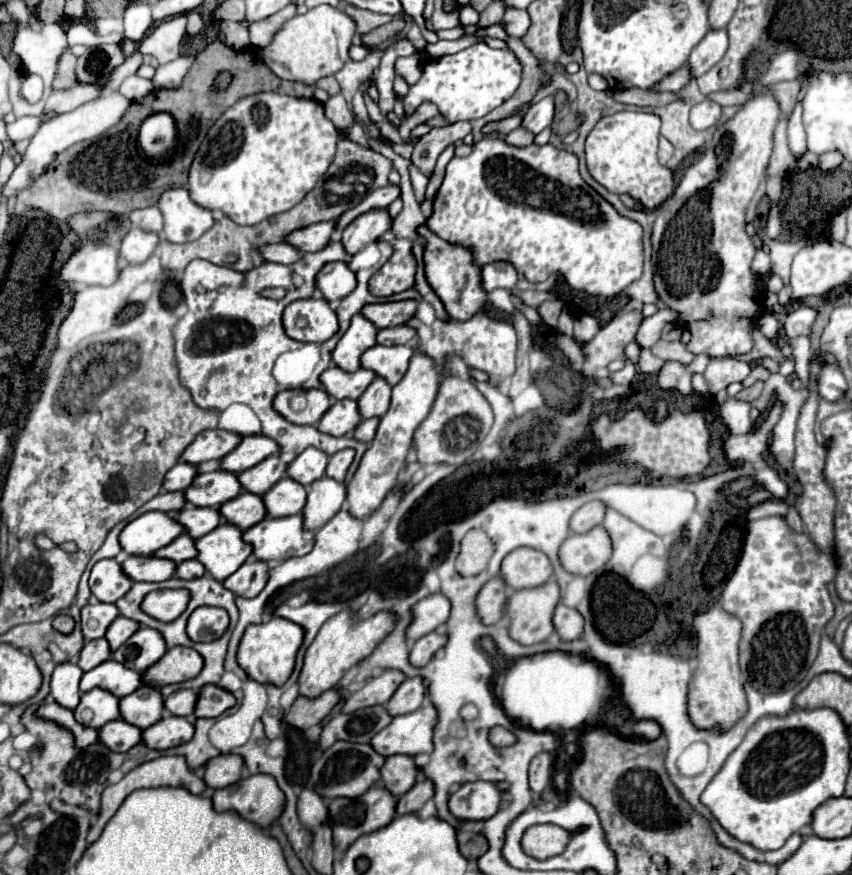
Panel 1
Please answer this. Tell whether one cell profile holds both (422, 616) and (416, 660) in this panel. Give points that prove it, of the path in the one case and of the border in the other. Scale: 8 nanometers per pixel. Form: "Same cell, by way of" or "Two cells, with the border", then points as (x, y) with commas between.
Two cells, with the border (411, 644), (415, 643), (417, 640), (419, 640), (419, 638), (422, 638), (423, 636), (430, 634), (431, 632), (441, 630)

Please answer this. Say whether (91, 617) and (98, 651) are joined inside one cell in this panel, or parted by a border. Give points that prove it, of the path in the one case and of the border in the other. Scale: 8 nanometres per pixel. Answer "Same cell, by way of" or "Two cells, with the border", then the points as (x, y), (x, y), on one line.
Two cells, with the border (84, 641), (102, 639), (102, 637), (104, 637)

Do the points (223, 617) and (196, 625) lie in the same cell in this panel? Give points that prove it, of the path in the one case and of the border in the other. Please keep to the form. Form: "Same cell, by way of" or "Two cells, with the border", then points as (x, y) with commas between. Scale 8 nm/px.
Same cell, by way of (223, 614), (200, 613)

